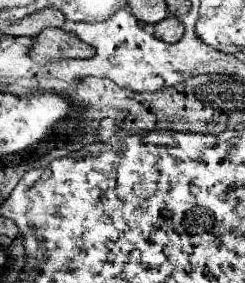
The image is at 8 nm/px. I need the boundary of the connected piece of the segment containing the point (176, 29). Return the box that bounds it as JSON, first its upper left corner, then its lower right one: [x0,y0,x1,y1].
[154,16,184,42]

